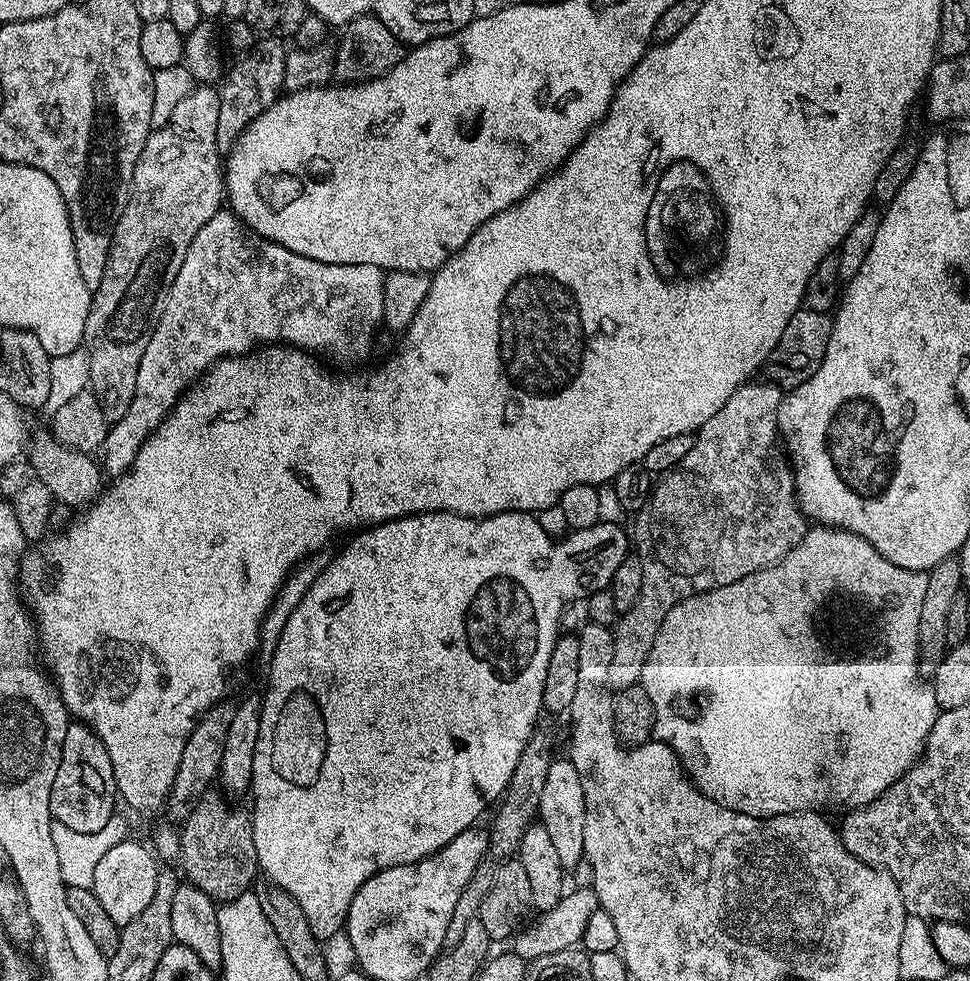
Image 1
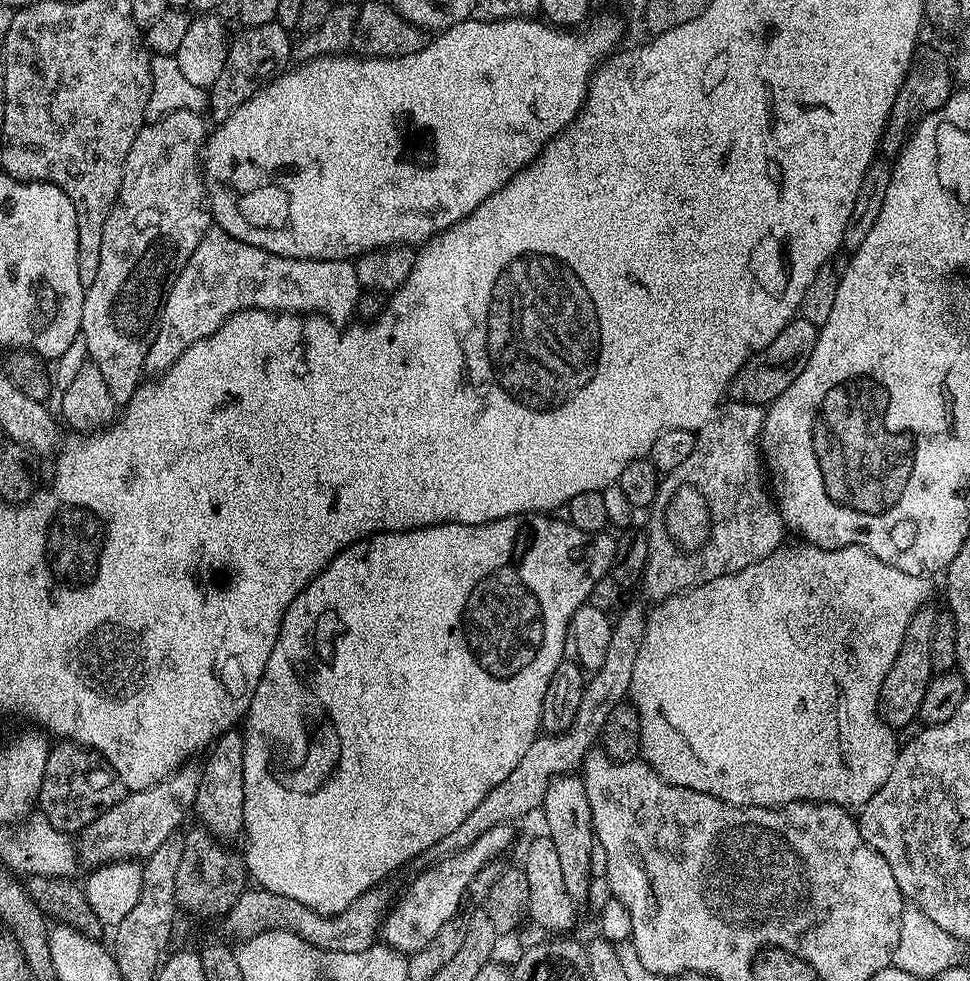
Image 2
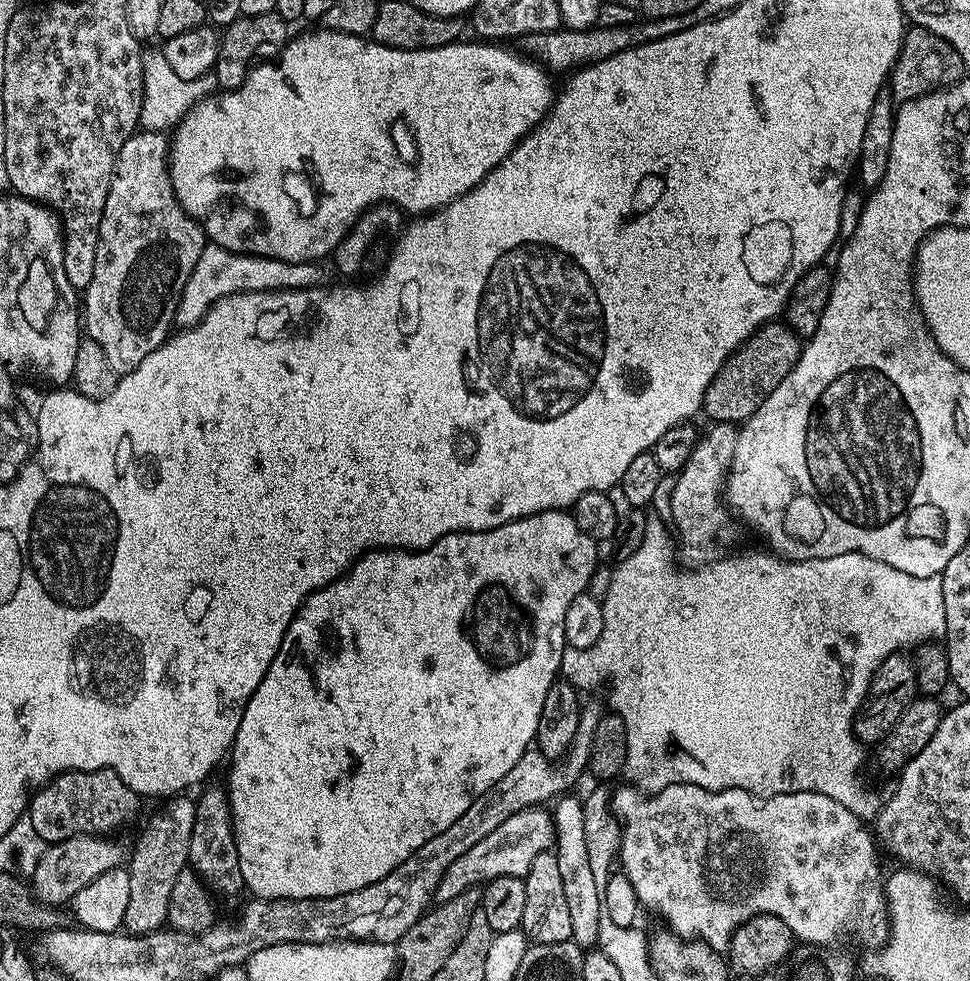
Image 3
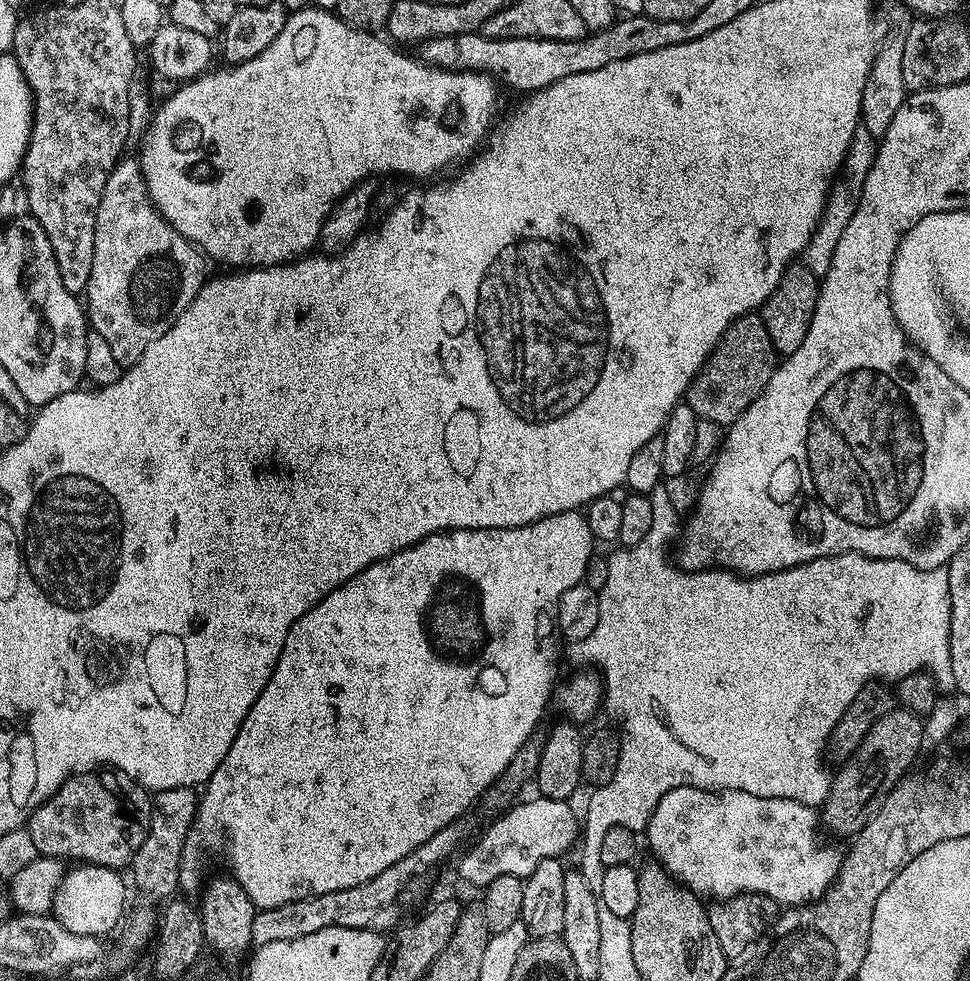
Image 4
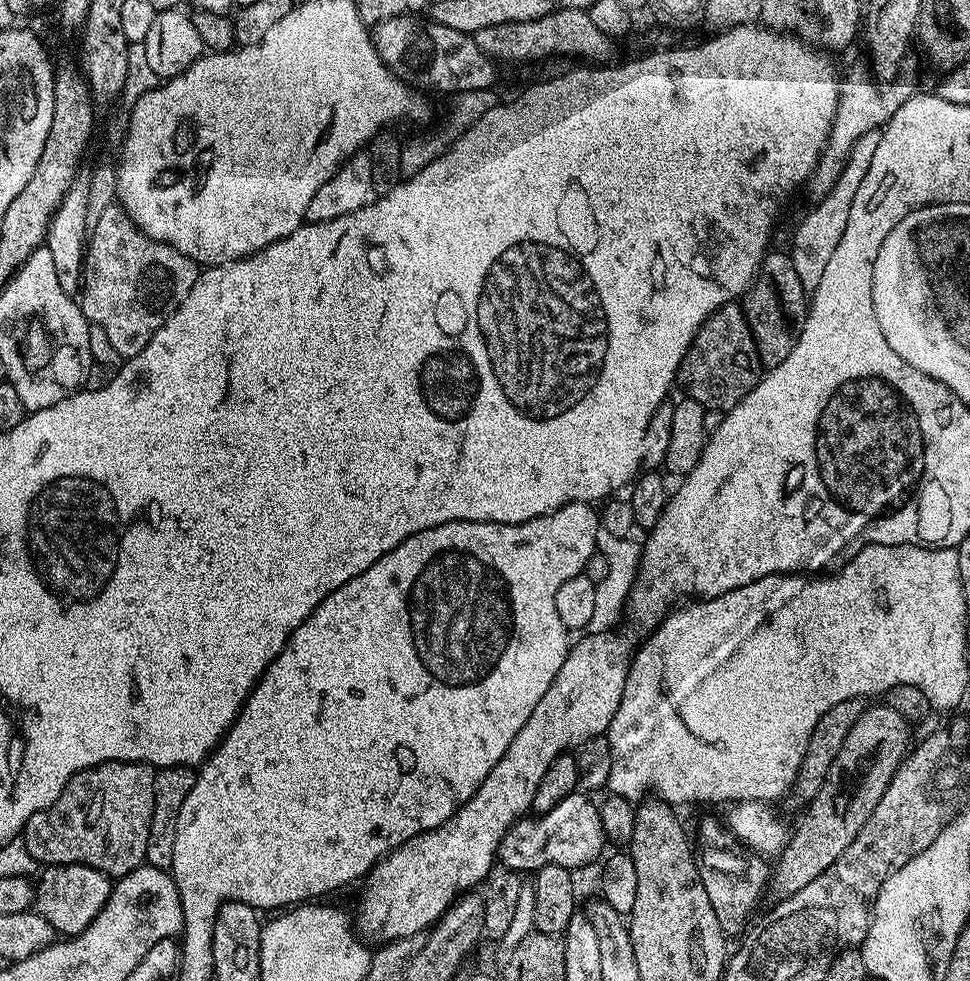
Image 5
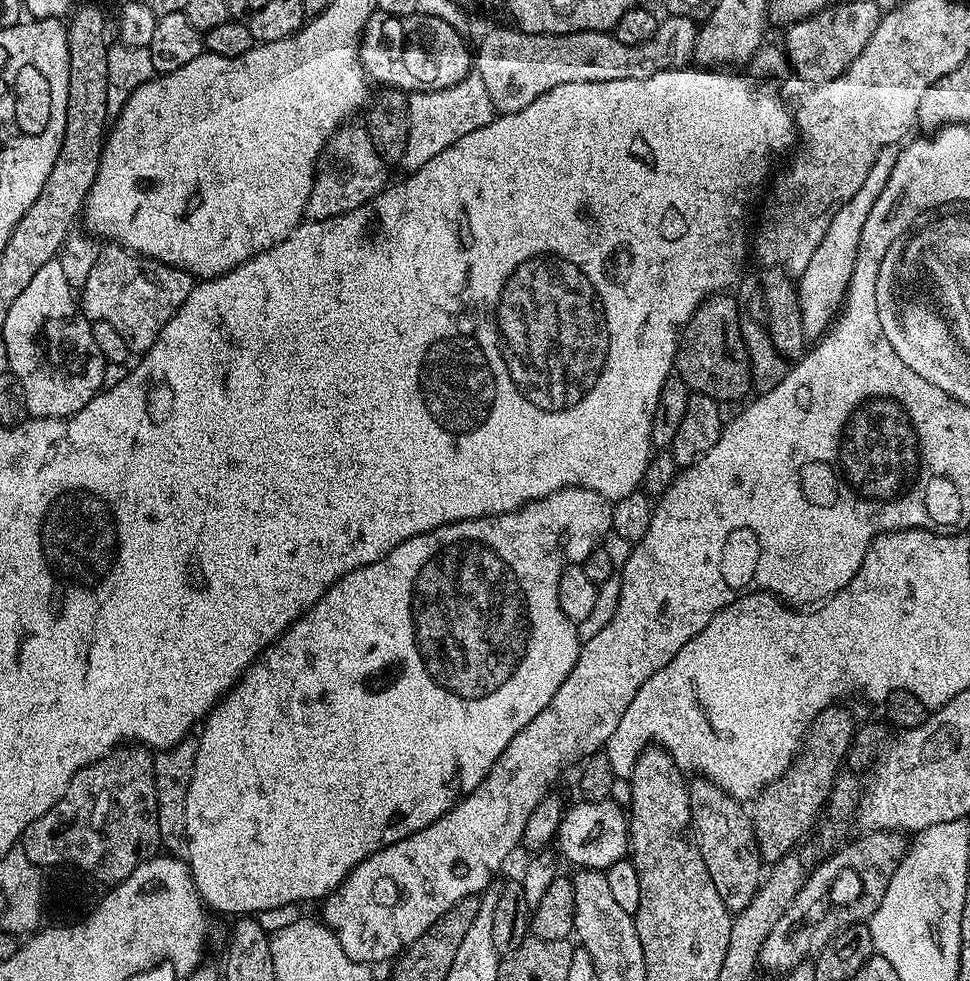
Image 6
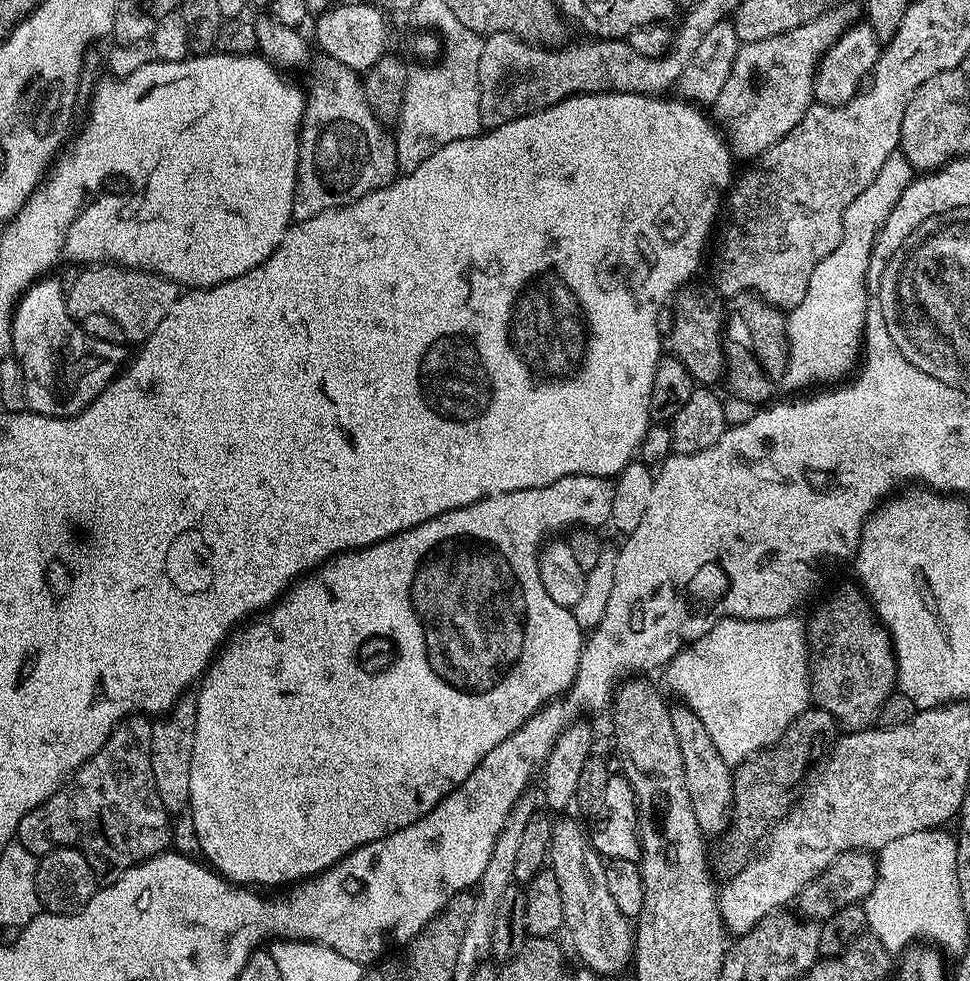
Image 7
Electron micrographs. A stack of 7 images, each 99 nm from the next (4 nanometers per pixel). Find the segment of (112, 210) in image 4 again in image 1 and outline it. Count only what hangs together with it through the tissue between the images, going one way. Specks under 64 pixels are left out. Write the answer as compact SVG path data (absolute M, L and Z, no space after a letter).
M194 87L189 96L174 107L169 121L148 135L138 166L134 166L130 198L126 210L122 210L122 218L116 223L106 274L102 274L102 286L98 286L92 297L84 331L83 347L88 354L90 384L100 400L102 414L109 422L120 420L126 410L130 410L134 386L138 382L138 362L142 362L142 353L162 318L174 278L178 278L178 270L182 270L182 258L186 258L194 234L198 234L198 230L202 230L225 203L222 154L216 145L219 109L220 93L215 87Z

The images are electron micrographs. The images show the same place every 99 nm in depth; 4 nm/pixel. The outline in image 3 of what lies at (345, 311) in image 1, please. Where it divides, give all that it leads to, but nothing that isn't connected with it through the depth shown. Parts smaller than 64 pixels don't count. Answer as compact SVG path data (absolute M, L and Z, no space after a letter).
M211 242L205 243L198 263L190 270L186 286L176 307L175 323L181 329L193 328L222 298L239 292L276 292L280 288L315 288L323 285L324 272L319 263L291 264L265 256L248 256L244 252L231 252Z

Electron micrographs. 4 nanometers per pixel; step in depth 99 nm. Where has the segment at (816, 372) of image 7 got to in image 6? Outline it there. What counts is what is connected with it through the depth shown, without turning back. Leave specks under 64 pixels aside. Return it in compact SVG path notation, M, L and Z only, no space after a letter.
M896 146L881 150L874 166L870 166L870 174L866 174L866 182L858 186L858 194L854 194L854 198L850 198L834 214L826 230L826 238L818 242L818 250L814 250L814 258L810 258L810 266L806 266L806 270L799 273L800 317L805 337L823 336L831 328L832 321L836 319L844 303L844 295L848 292L848 283L858 254L858 242L862 238L862 226L866 226L866 218L870 218L870 210L878 194L882 194L899 153L900 148Z

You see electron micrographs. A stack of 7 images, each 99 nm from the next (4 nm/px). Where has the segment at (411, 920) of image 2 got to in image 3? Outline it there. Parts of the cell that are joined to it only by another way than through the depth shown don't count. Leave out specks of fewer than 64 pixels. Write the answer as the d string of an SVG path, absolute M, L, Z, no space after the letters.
M547 807L527 808L502 822L498 830L486 834L478 846L470 846L462 858L458 858L448 867L446 874L436 887L437 901L458 898L458 894L468 891L469 888L483 886L488 881L499 876L523 877L530 870L530 862L538 858L538 854L549 851L556 838L552 813Z

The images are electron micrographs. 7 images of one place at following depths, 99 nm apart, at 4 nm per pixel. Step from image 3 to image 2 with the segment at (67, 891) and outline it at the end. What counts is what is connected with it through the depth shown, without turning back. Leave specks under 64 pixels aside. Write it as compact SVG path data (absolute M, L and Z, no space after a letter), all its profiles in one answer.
M185 762L165 780L137 792L128 792L110 810L103 812L78 833L78 852L85 869L99 868L113 860L143 862L166 838L177 835L180 823L195 809L198 782L202 782L201 765Z

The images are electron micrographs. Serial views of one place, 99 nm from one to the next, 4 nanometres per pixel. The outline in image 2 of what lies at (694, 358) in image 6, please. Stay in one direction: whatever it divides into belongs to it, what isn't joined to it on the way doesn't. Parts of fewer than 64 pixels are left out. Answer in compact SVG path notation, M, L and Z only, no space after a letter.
M802 318L791 320L782 334L770 342L770 346L754 354L740 367L728 385L727 395L743 404L771 404L778 398L778 394L782 394L782 390L786 390L786 386L790 386L790 382L794 382L794 378L798 378L798 374L802 374L802 370L806 370L806 362L810 362L810 354L814 354L817 333L817 325Z

